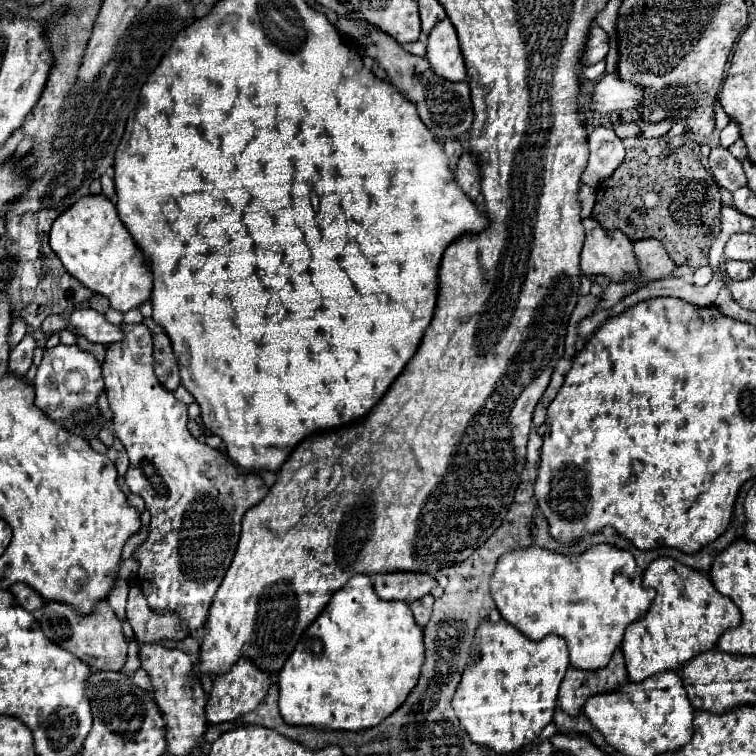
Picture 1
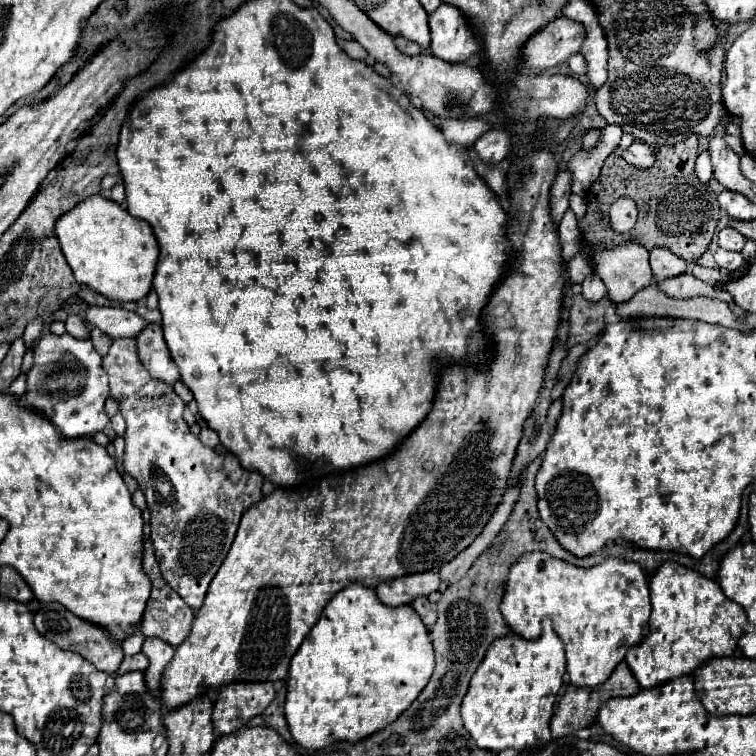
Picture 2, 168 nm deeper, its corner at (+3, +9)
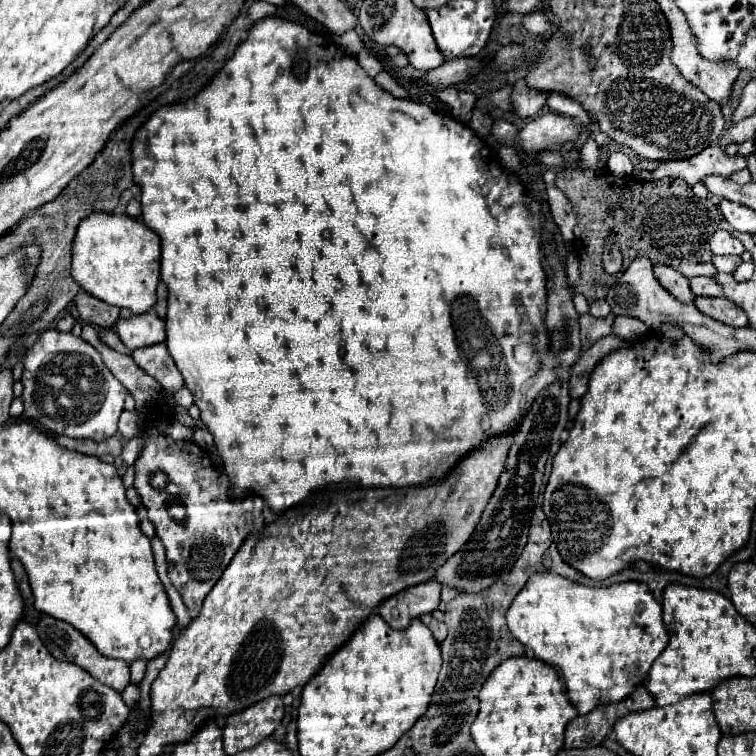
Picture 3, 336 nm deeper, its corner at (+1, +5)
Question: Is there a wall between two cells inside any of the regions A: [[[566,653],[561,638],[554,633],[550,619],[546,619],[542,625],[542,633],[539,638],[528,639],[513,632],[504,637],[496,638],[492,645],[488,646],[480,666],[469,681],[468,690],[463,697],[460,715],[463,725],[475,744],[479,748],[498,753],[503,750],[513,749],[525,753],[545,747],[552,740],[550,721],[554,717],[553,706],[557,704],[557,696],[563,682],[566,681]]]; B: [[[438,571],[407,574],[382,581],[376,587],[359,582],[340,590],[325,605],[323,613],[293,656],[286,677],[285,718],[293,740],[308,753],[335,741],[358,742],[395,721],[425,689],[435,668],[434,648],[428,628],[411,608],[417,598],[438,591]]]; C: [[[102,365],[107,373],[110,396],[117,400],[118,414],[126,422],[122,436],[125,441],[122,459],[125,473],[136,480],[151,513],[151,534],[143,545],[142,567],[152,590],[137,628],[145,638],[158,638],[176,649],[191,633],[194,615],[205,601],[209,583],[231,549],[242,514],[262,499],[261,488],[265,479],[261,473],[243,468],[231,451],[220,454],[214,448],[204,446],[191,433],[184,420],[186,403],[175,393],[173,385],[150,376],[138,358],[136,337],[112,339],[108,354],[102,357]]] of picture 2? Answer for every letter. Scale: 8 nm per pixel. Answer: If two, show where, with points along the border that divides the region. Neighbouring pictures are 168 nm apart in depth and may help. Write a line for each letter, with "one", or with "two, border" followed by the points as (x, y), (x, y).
A: one
B: two, border (375, 587), (376, 595), (385, 604), (393, 606), (410, 605)
C: two, border (150, 538), (153, 556), (159, 568), (160, 576), (194, 613)

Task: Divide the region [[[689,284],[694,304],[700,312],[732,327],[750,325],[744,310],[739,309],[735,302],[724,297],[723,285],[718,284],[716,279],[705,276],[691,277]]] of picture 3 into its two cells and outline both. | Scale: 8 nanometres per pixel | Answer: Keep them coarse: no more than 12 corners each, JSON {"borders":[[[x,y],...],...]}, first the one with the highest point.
{"borders":[[[689,279],[693,297],[724,297],[716,279]],[[694,297],[700,312],[732,327],[750,325],[727,297]]]}

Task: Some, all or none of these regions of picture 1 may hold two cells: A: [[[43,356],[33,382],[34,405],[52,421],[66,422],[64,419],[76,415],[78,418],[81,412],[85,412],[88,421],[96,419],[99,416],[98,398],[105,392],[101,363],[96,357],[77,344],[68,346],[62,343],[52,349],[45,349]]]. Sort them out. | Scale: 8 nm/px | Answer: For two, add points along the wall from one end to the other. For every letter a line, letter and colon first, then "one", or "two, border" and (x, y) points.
A: one

